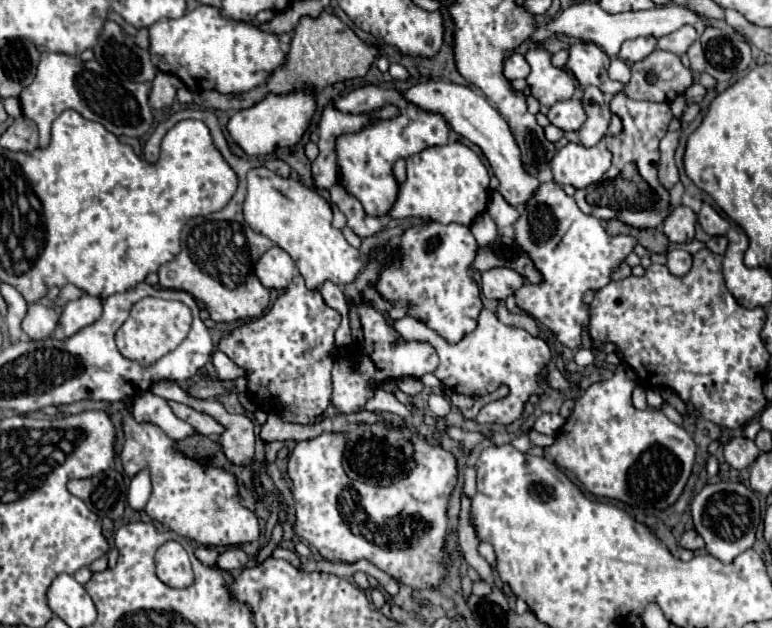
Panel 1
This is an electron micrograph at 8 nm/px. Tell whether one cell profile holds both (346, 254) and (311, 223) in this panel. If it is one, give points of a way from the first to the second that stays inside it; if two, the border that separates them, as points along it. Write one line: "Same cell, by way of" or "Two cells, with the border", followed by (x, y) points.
Same cell, by way of (332, 264)

